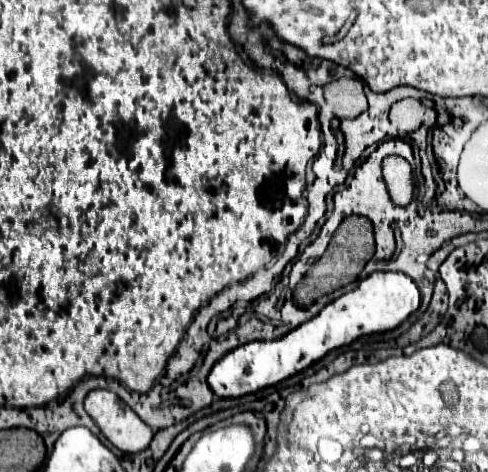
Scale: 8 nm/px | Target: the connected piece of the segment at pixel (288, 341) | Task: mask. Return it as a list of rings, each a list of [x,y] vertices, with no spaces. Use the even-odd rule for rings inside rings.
[[[374,272],[366,280],[362,280],[356,290],[332,300],[314,318],[300,324],[286,336],[264,342],[248,342],[228,352],[214,364],[212,372],[208,374],[208,384],[220,398],[238,398],[258,392],[304,370],[312,362],[320,360],[326,352],[346,346],[364,334],[396,328],[418,306],[420,290],[412,282],[412,278],[402,272]]]

